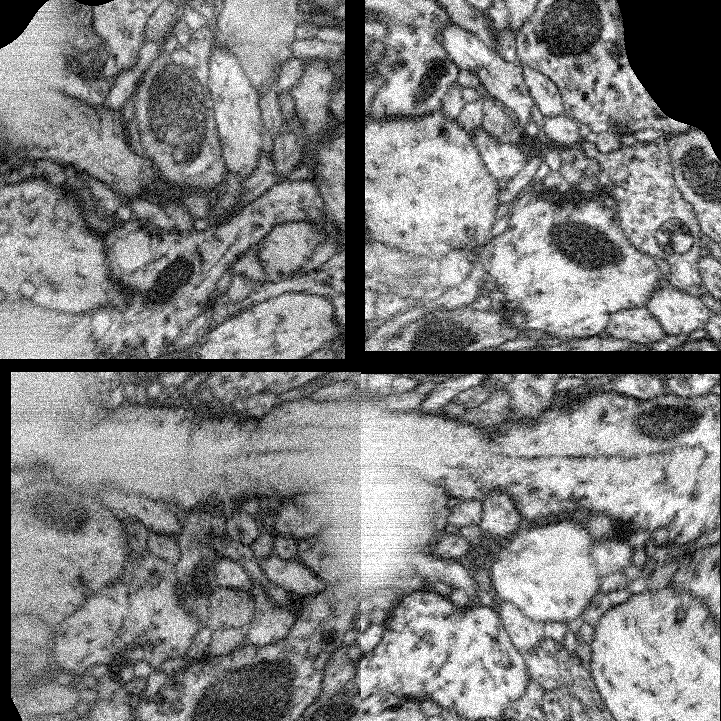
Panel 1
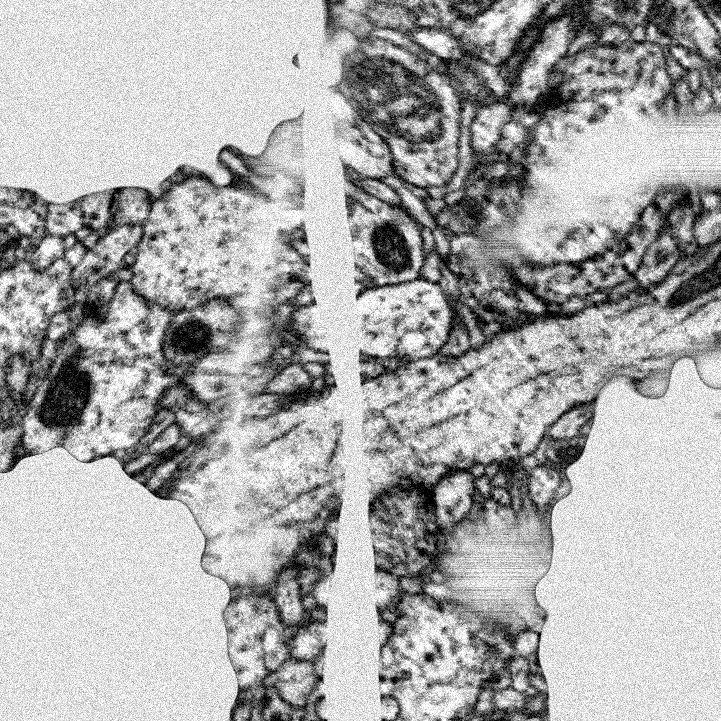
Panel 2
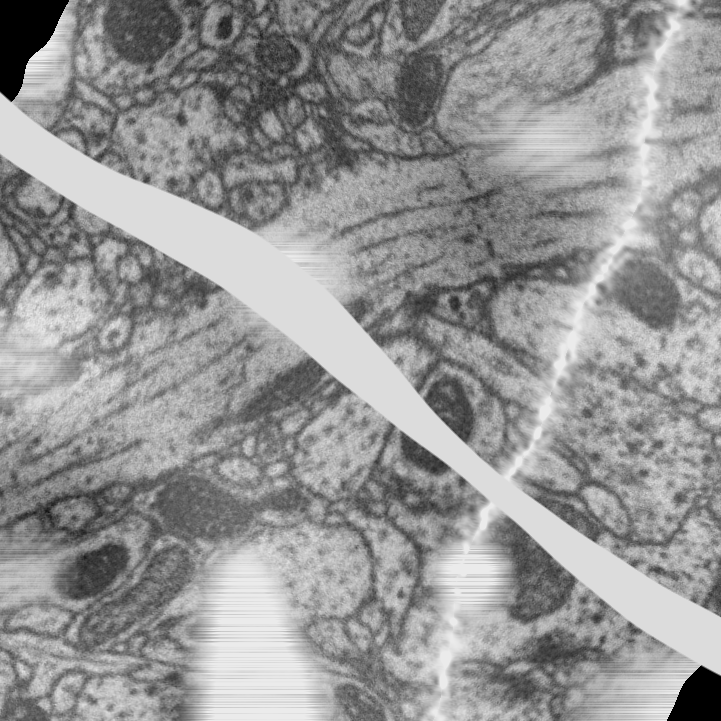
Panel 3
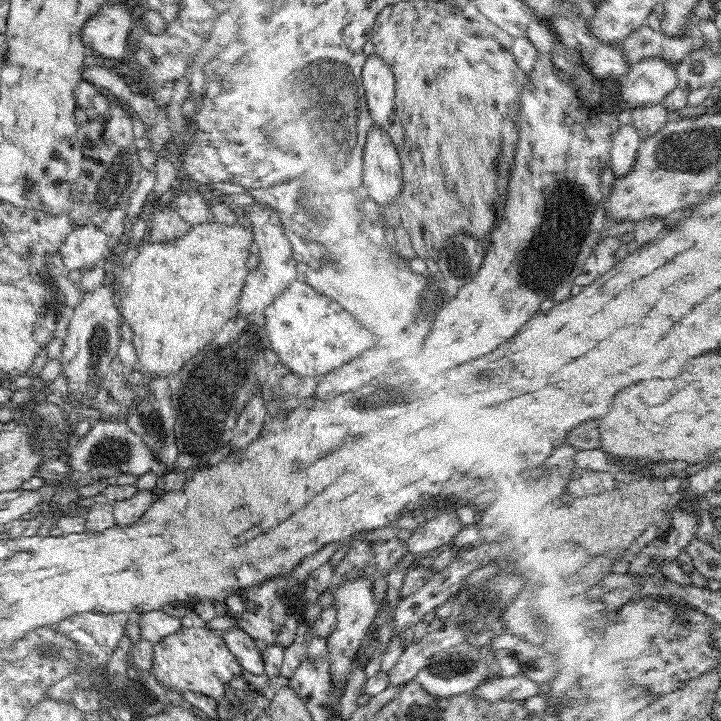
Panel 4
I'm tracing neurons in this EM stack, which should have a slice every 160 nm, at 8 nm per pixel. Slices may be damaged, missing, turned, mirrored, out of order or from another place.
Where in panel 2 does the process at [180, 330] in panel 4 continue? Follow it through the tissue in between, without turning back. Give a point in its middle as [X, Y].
[208, 238]

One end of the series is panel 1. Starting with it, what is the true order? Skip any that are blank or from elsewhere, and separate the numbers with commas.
1, 2, 3, 4

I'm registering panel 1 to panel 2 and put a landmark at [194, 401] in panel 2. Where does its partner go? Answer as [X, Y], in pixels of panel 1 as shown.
[519, 340]

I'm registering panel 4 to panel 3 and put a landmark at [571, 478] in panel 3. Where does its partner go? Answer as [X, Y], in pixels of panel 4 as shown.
[373, 127]

